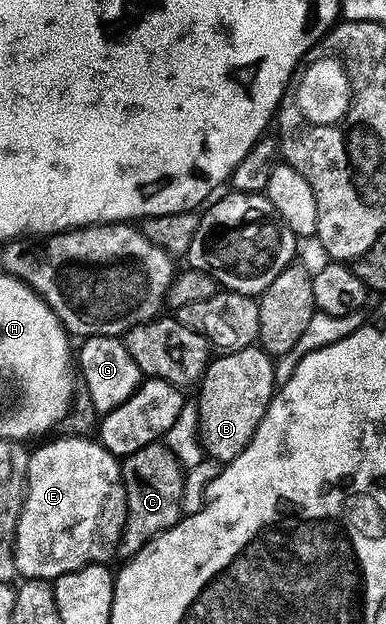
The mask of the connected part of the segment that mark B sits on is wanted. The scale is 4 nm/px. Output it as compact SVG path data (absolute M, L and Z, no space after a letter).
M252 346L216 355L198 385L199 437L210 459L226 462L237 458L249 446L271 397L277 391L275 360L262 348Z

